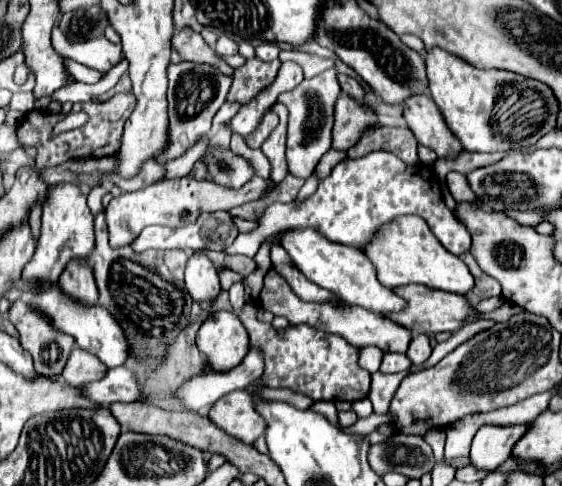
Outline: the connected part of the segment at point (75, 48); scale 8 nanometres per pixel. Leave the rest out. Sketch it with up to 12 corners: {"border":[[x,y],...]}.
{"border":[[53,28],[53,48],[107,73],[123,58],[105,37],[69,42]]}

